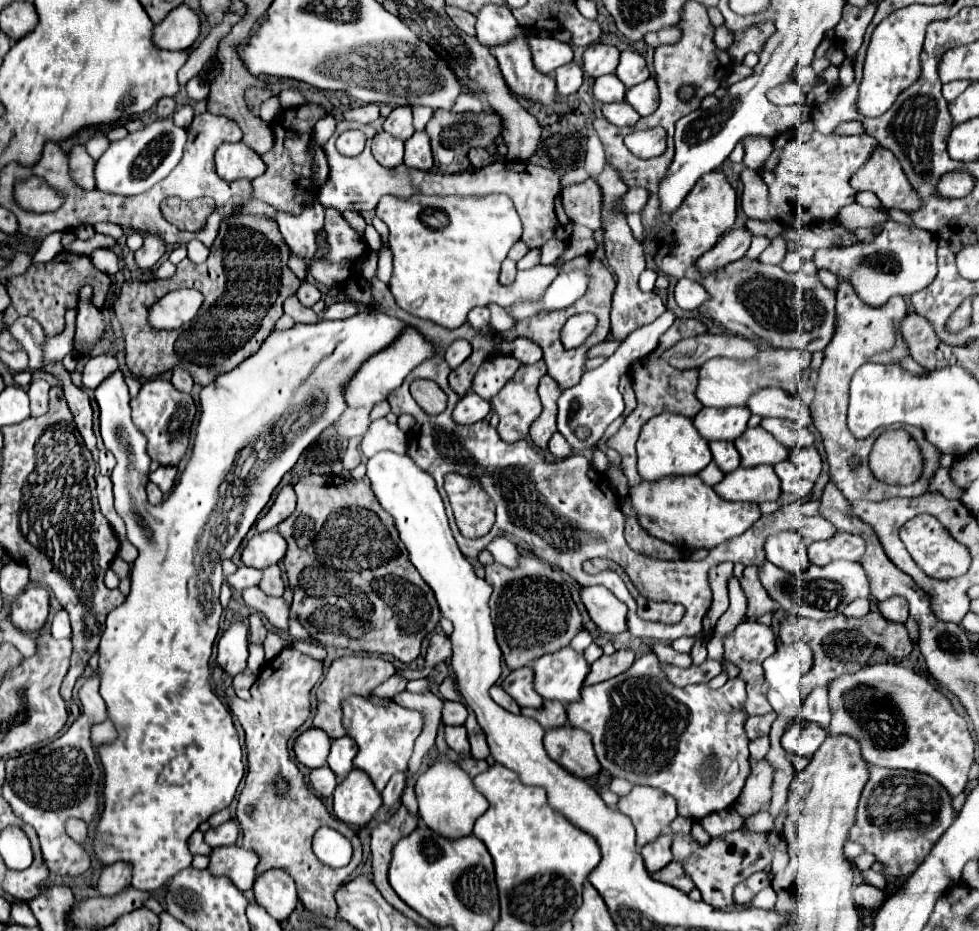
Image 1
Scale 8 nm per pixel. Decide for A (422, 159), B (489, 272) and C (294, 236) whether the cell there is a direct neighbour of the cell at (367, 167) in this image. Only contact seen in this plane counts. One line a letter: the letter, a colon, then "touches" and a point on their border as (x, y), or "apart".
A: touches (415, 168)
B: touches (398, 197)
C: touches (321, 203)

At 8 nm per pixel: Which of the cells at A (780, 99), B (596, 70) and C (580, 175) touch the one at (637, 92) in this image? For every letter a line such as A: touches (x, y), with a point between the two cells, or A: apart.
A: apart
B: apart
C: apart

